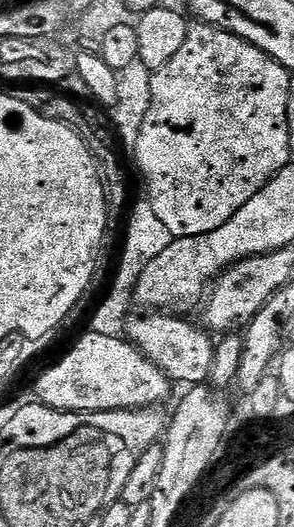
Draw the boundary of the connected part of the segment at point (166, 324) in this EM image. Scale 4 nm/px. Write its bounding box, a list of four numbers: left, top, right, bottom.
[123,309,217,385]

